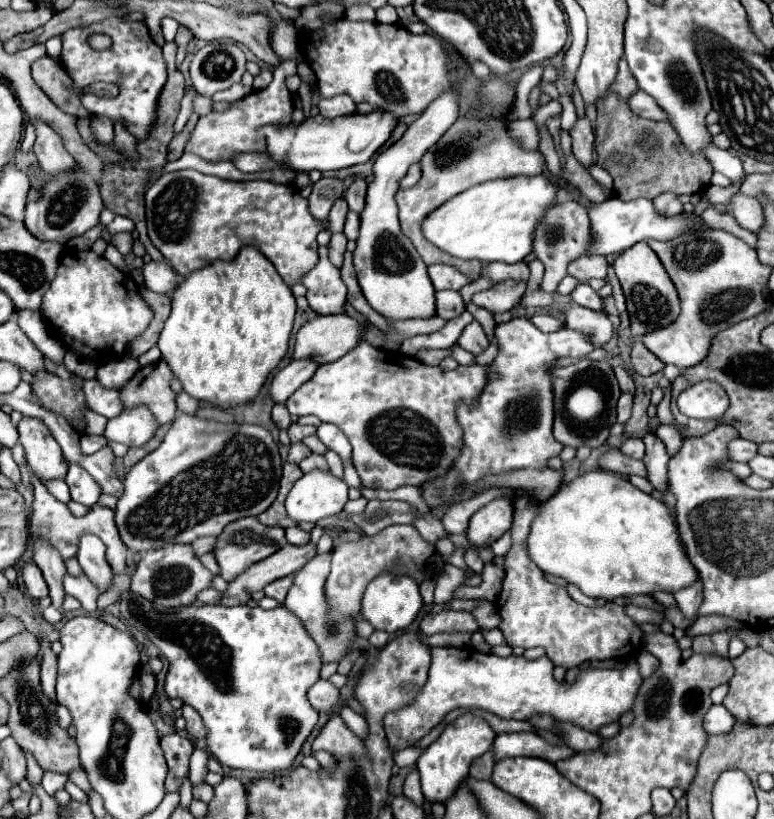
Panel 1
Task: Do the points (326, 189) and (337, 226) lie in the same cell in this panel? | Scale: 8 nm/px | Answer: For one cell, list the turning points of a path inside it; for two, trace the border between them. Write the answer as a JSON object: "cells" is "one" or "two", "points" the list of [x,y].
{"cells":"two","points":[[327,222],[332,205],[339,198],[344,197]]}

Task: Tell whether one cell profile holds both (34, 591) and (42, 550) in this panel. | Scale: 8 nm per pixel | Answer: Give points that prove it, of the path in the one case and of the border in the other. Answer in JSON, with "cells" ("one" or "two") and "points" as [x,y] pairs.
{"cells":"two","points":[[32,560],[41,569],[43,578],[45,579],[45,582],[48,586],[48,595]]}

